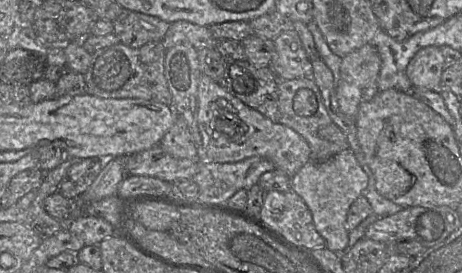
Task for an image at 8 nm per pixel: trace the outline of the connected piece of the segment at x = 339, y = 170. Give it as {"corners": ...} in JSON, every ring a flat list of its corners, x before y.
{"corners":[[350,149,323,162,310,160,291,177,291,190,302,198,311,212,315,229,325,240,326,247,337,254,348,248,349,232,345,228,347,214,367,185,368,177]]}

